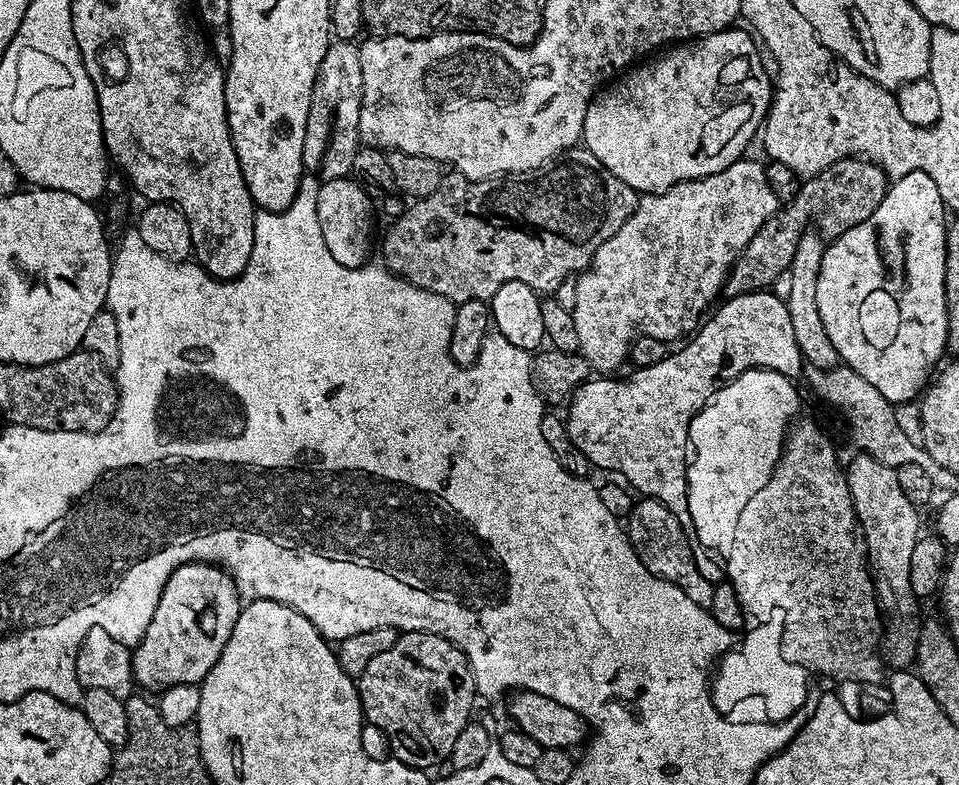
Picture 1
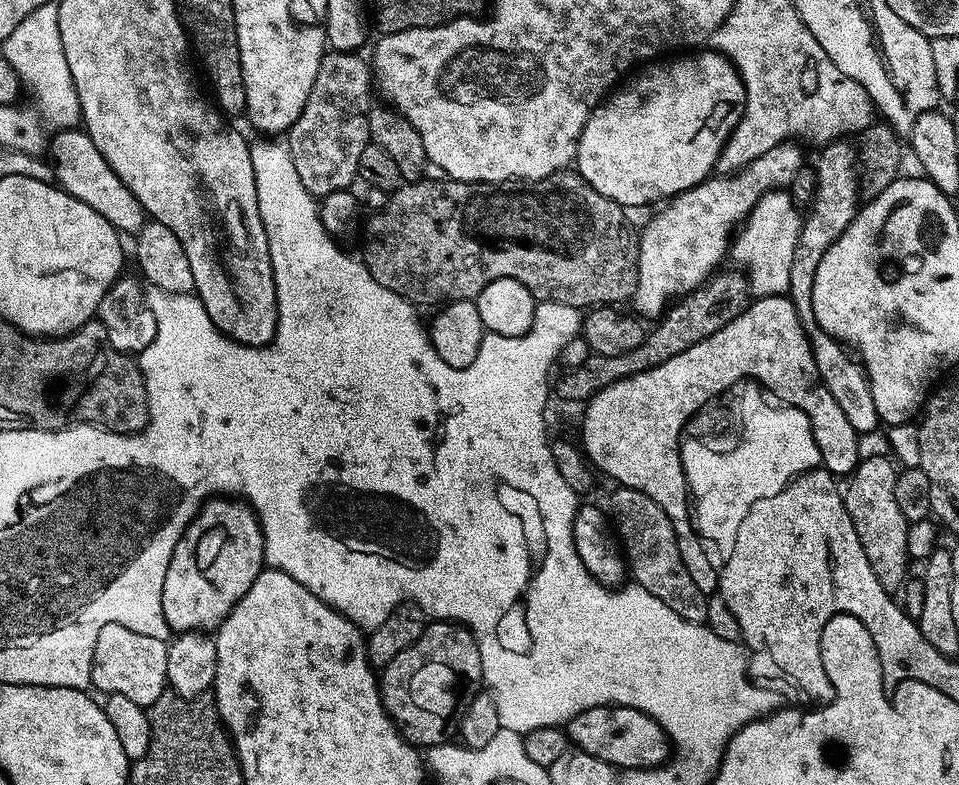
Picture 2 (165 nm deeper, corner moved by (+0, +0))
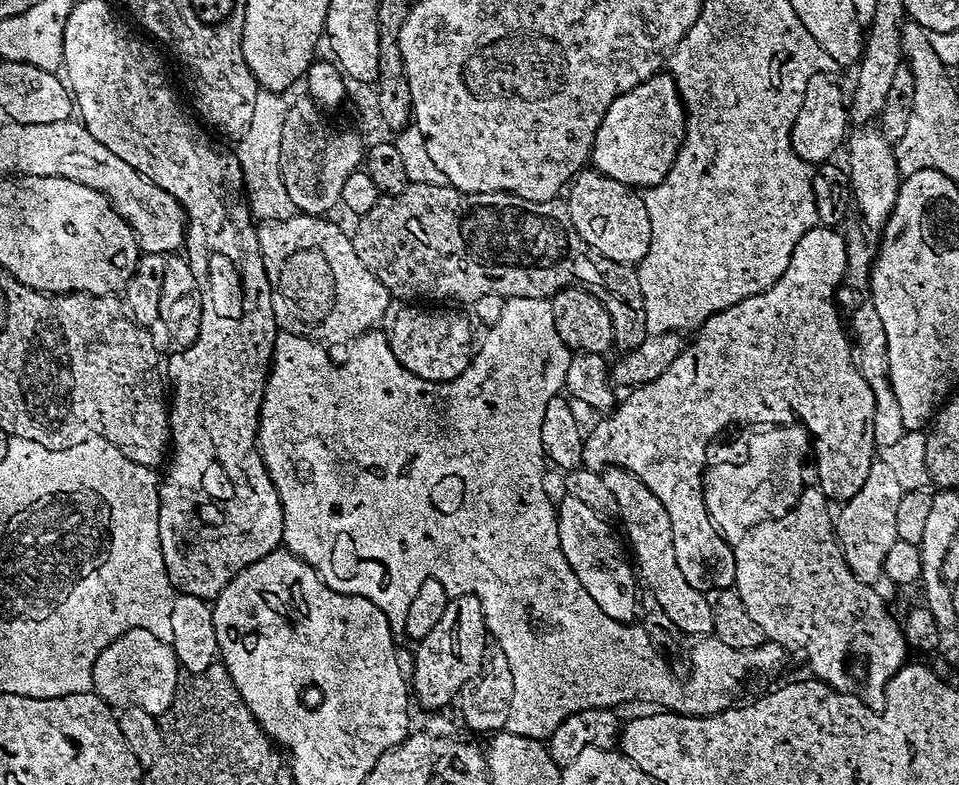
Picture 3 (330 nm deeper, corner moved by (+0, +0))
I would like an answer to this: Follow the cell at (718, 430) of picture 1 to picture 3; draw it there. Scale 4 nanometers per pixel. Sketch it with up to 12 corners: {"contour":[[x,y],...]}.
{"contour":[[799,423],[756,430],[704,470],[704,501],[735,545],[806,487]]}

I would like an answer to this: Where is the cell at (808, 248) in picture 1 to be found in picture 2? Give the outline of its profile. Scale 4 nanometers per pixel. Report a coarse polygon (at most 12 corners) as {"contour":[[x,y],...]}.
{"contour":[[858,148],[819,149],[787,297],[857,434],[881,427],[863,364],[814,318],[822,254],[855,218]]}

